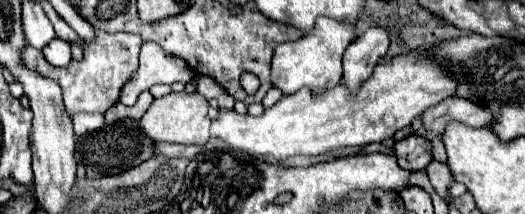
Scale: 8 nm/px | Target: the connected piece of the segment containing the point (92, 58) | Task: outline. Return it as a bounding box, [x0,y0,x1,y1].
[22,30,142,116]

